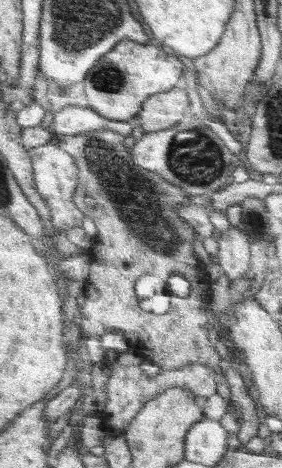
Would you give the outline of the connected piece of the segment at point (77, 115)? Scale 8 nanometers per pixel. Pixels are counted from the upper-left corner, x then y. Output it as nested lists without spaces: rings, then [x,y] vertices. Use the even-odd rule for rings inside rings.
[[[67,106],[57,114],[50,115],[47,126],[58,135],[76,135],[94,130],[112,130],[124,137],[131,135],[133,123],[130,121],[107,120],[91,108]]]

